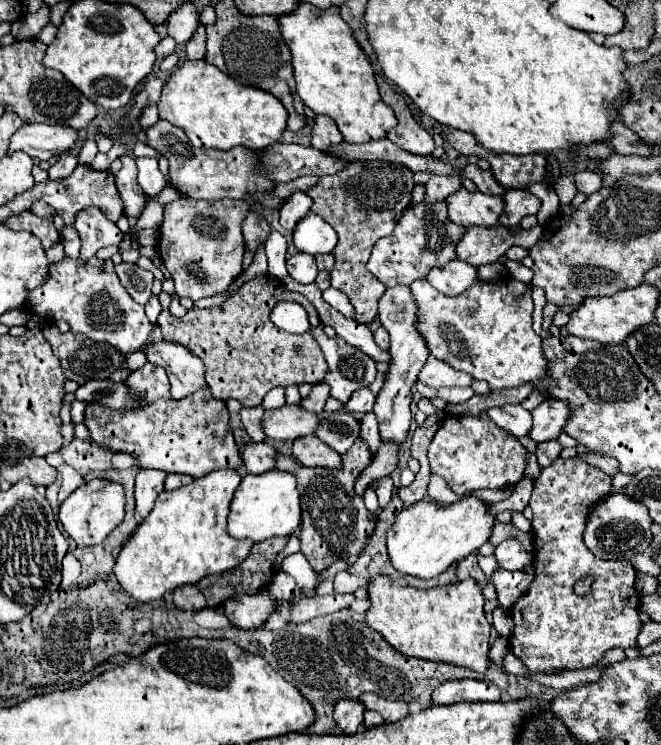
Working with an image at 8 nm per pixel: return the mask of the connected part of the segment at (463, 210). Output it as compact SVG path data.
M461 187L457 193L445 199L449 219L457 225L471 227L493 227L503 211L503 199L497 195L485 195L481 191L467 191Z

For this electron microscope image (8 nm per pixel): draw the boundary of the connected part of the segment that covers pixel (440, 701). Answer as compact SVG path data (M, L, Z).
M475 679L447 681L431 693L433 705L453 705L461 701L499 701L499 699L501 691L495 685Z

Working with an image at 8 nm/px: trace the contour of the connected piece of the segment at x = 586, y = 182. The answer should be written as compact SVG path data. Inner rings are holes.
M585 169L575 175L575 185L579 185L579 191L585 195L591 195L601 189L601 173L595 169Z

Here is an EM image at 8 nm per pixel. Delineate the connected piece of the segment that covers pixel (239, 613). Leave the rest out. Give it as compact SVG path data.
M267 593L235 595L227 601L223 601L221 607L233 627L257 629L275 611L275 601Z

